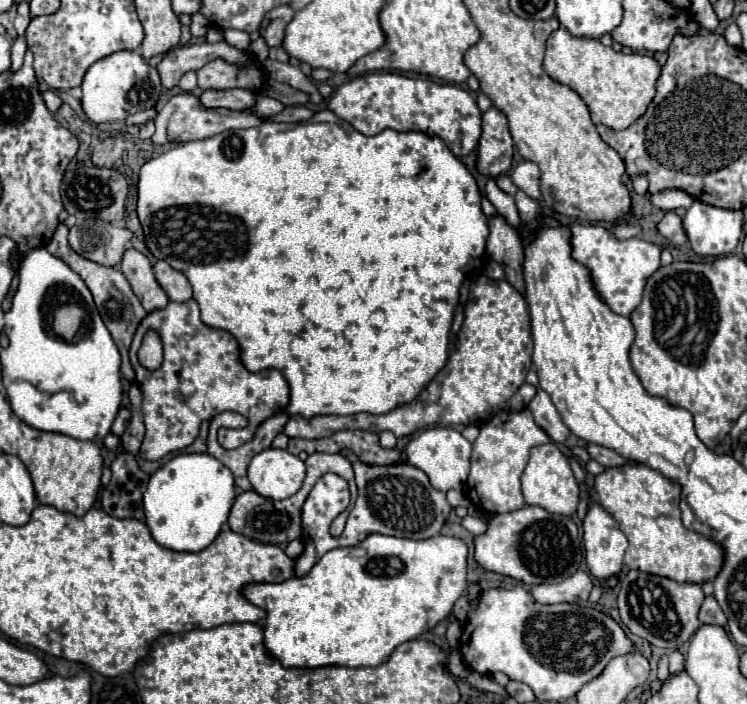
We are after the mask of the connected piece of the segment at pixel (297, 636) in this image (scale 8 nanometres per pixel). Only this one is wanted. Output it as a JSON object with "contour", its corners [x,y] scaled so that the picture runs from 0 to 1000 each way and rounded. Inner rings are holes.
{"contour":[[[497,759],[473,778],[440,781],[408,818],[379,827],[339,827],[325,832],[325,847],[357,869],[352,915],[382,949],[430,946],[505,946],[531,915],[558,906],[598,878],[606,858],[625,841],[625,776],[606,761],[572,767]]]}

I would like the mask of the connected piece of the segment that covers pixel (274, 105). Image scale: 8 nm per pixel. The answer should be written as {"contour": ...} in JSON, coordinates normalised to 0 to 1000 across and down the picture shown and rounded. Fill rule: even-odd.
{"contour":[[[349,136],[349,142],[344,142],[344,148],[341,148],[336,156],[339,156],[341,162],[347,162],[349,168],[357,168],[357,165],[368,165],[368,162],[373,162],[379,153],[384,153],[384,151],[376,148],[373,142]]]}

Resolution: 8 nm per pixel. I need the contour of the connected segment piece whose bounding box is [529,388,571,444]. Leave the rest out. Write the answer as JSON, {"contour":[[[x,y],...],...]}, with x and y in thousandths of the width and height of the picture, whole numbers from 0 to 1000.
{"contour":[[[719,551],[719,560],[708,571],[708,582],[716,594],[716,602],[732,614],[738,628],[743,628],[743,631],[756,628],[756,622],[764,616],[762,608],[754,602],[746,580],[740,577],[735,560],[727,557],[724,551]]]}

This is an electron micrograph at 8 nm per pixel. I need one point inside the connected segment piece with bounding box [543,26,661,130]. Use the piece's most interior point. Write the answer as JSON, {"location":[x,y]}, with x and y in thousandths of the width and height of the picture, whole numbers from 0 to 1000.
{"location":[826,124]}

